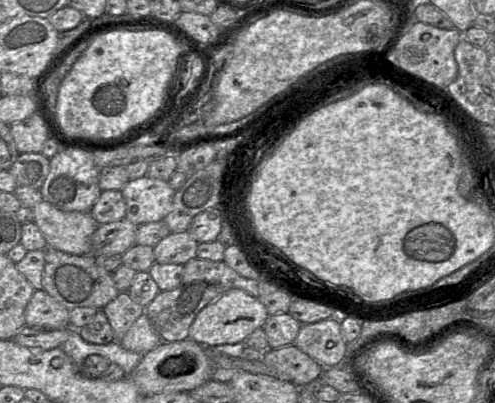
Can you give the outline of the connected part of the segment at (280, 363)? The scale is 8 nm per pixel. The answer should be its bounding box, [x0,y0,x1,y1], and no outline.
[262,344,324,387]

